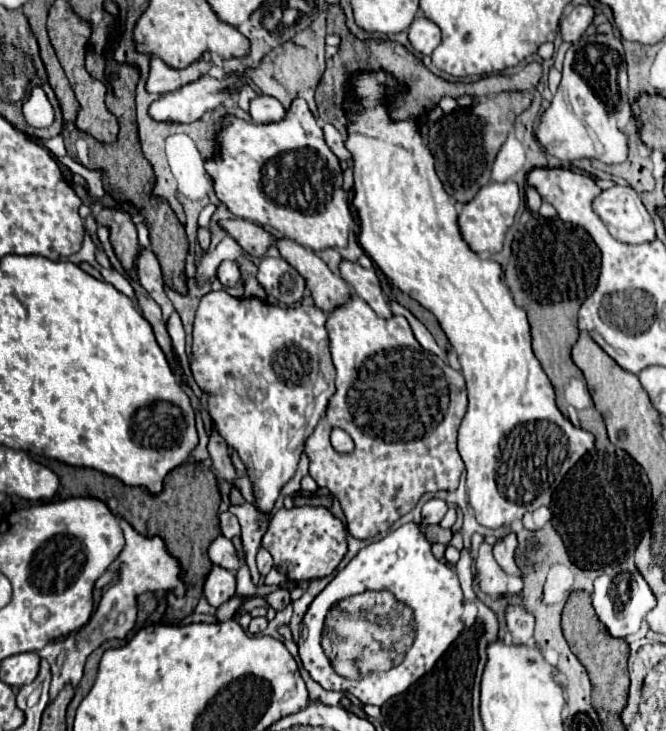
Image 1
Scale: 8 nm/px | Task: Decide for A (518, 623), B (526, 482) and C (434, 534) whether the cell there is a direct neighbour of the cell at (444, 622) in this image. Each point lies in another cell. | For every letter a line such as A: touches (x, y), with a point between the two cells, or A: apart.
A: apart
B: apart
C: touches (425, 535)

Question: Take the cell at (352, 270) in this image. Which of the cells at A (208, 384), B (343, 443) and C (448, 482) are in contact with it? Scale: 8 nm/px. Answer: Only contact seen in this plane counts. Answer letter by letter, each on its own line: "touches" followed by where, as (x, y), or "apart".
A: apart
B: apart
C: touches (370, 306)

